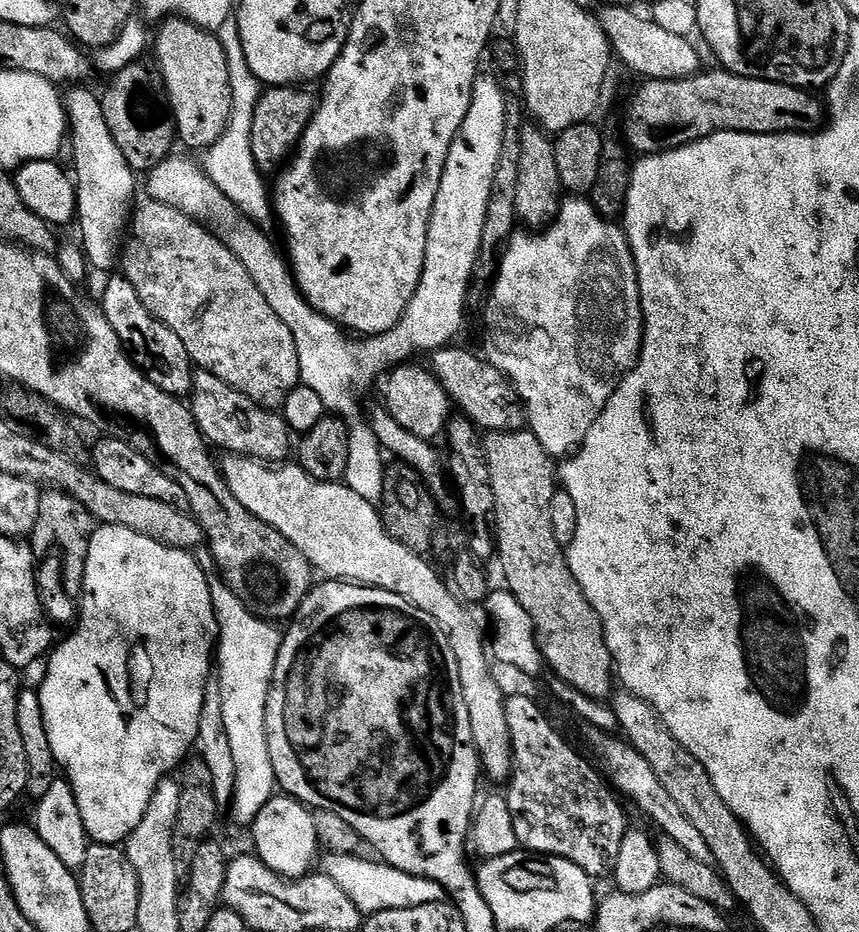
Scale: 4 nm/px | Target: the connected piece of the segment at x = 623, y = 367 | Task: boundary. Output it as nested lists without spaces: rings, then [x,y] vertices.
[[[565,199],[560,205],[560,212],[556,215],[556,219],[539,234],[533,234],[528,230],[513,231],[498,257],[496,279],[492,281],[486,293],[486,299],[483,301],[485,304],[482,355],[512,384],[521,404],[524,405],[527,431],[532,432],[542,450],[550,458],[557,458],[556,456],[564,458],[579,449],[580,445],[584,443],[586,434],[590,434],[594,422],[598,422],[602,410],[606,410],[606,402],[616,393],[616,387],[632,371],[632,367],[640,357],[640,345],[644,340],[644,315],[640,305],[638,282],[636,281],[636,266],[632,262],[632,251],[628,248],[628,237],[617,225],[615,228],[612,224],[615,223],[611,219],[596,213],[596,209],[587,199]]]

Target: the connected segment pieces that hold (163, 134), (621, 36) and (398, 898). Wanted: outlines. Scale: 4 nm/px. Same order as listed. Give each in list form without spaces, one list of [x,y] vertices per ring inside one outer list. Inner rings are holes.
[[[137,62],[115,73],[108,84],[108,89],[100,96],[102,114],[109,127],[122,158],[137,174],[147,174],[157,168],[163,160],[169,159],[172,143],[177,143],[176,125],[172,122],[172,113],[168,107],[166,93],[157,73]]]
[[[612,6],[602,14],[599,13],[598,21],[615,57],[617,54],[621,62],[630,71],[637,72],[640,78],[649,80],[684,80],[686,77],[697,75],[701,71],[700,56],[697,50],[690,44],[692,42],[687,37],[667,33],[666,30],[663,30],[647,17],[642,18],[630,10],[620,6]]]
[[[325,855],[323,875],[334,878],[342,890],[350,896],[354,906],[362,914],[394,910],[395,908],[414,908],[427,904],[439,904],[445,899],[446,893],[441,884],[435,884],[433,880],[427,880],[421,876],[411,876],[390,865],[372,860],[359,860],[359,855],[334,856]]]

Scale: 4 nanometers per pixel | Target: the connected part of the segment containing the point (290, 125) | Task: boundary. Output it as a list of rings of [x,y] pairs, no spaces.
[[[272,86],[261,91],[260,101],[257,102],[253,114],[253,130],[250,133],[254,162],[260,172],[275,173],[293,155],[296,145],[299,144],[318,103],[315,95],[311,96],[304,91],[308,90],[300,86]]]

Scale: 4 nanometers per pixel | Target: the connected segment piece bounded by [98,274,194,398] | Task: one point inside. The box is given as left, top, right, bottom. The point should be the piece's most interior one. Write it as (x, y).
(157, 352)

